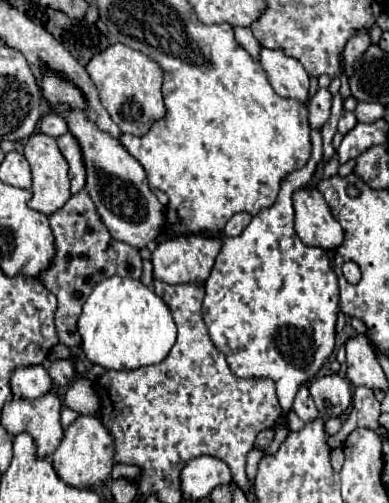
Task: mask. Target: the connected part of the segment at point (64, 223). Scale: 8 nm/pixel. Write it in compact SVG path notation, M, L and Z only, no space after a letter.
M85 190L77 192L69 198L69 202L49 216L51 230L55 236L57 256L55 262L47 272L41 274L41 284L57 296L57 314L55 314L55 326L59 342L65 346L77 346L81 344L81 336L77 332L77 320L83 308L83 302L89 298L91 290L103 280L111 278L115 274L139 278L141 276L141 256L139 250L111 238L107 226L99 218L95 204L91 202L89 194Z

